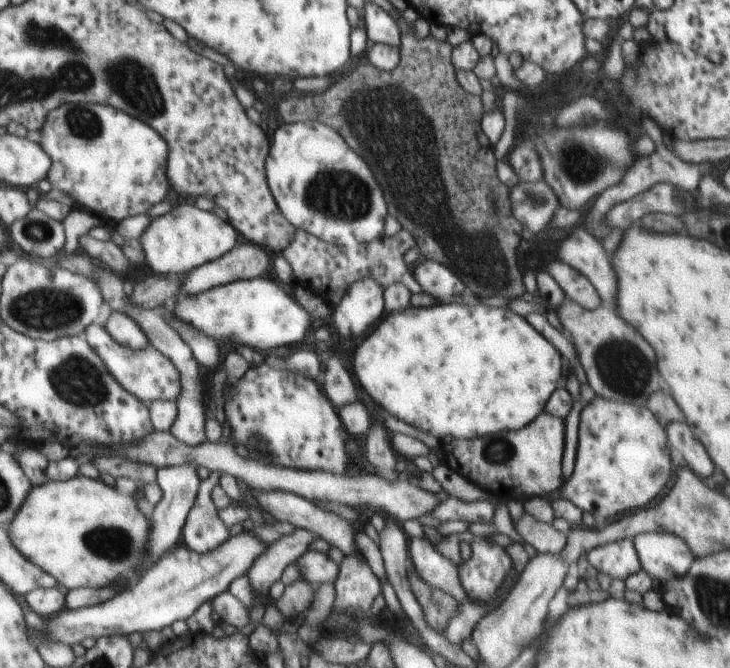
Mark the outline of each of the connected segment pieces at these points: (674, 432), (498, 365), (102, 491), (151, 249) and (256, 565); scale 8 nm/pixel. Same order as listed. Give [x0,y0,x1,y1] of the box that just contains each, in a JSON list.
[[669,422,713,480],[353,302,561,440],[5,476,149,589],[139,204,237,277],[247,530,311,604]]

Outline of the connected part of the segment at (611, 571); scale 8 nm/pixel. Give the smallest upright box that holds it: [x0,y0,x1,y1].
[586,539,640,580]

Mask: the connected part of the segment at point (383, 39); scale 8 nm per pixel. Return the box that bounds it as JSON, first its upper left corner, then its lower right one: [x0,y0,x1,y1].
[360,1,400,49]

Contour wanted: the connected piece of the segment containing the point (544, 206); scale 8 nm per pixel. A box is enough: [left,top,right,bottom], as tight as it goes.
[509,182,559,234]

